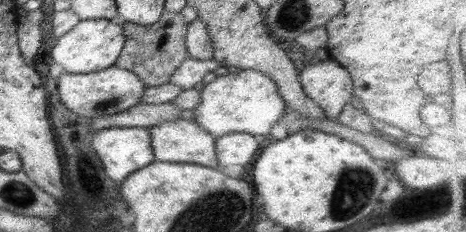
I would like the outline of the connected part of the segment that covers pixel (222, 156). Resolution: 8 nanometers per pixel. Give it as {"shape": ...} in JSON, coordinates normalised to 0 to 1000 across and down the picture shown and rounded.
{"shape":[[[496,569],[461,599],[461,677],[468,724],[485,733],[489,716],[524,716],[532,707],[545,664],[558,651],[554,603],[545,586],[519,573]]]}

